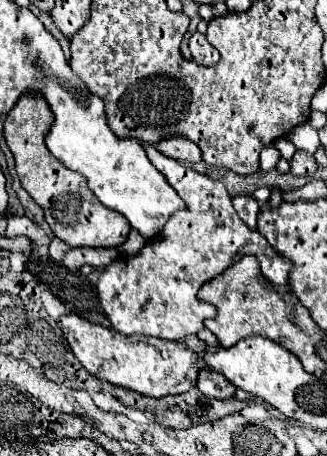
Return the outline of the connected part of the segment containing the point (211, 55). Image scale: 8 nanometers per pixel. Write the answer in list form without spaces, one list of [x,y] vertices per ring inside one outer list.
[[[195,32],[189,40],[189,48],[193,54],[193,60],[201,66],[215,66],[219,62],[219,52],[215,50],[215,46],[209,44],[209,40],[205,38],[205,34]]]

